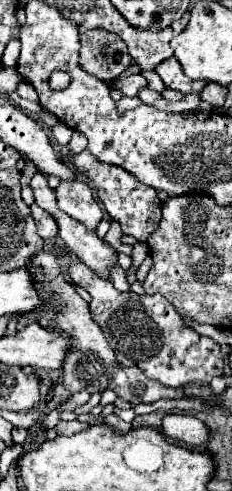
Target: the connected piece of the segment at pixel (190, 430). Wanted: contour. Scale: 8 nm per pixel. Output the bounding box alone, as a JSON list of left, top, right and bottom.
[163,415,209,445]

